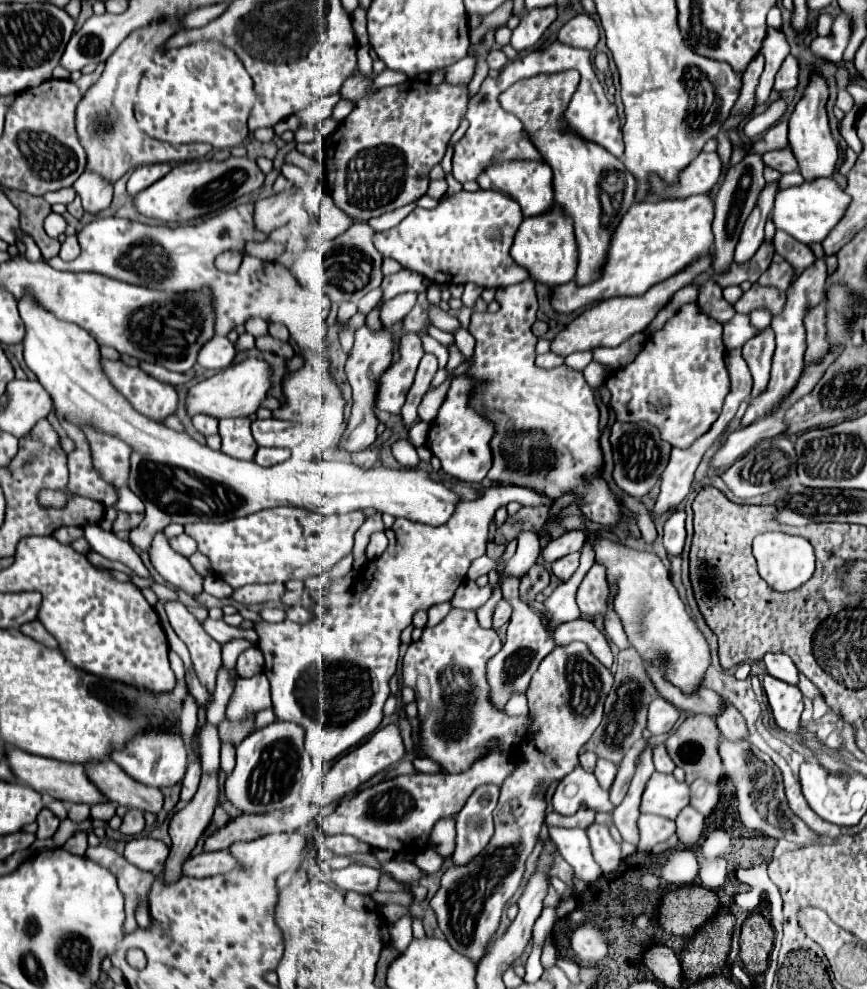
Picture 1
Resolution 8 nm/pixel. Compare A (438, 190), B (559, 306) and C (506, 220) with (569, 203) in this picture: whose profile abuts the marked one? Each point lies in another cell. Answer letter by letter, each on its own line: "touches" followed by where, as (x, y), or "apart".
A: apart
B: touches (606, 250)
C: apart

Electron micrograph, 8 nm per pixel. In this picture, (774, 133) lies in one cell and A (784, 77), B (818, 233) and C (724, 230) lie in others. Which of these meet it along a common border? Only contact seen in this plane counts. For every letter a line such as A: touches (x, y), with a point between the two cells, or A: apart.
A: apart
B: apart
C: touches (756, 152)

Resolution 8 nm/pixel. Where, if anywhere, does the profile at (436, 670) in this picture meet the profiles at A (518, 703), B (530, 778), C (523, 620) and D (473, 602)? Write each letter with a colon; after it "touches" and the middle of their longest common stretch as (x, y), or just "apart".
A: touches (514, 714)
B: touches (527, 731)
C: touches (487, 679)
D: touches (464, 609)

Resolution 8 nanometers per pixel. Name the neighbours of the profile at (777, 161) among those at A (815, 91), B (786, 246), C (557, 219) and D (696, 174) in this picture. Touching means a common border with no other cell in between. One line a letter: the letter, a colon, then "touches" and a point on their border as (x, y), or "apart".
A: touches (794, 156)
B: apart
C: apart
D: apart

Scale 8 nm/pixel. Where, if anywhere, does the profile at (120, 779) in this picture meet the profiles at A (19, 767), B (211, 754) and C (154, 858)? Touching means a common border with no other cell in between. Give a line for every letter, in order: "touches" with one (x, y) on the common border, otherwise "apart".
A: touches (93, 783)
B: apart
C: apart

